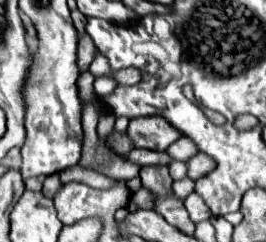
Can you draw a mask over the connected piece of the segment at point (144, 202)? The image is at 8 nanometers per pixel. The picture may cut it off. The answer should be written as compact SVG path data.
M140 189L136 191L131 197L132 201L138 205L139 209L154 209L154 203L152 203L152 197L150 197L150 191L148 189Z

